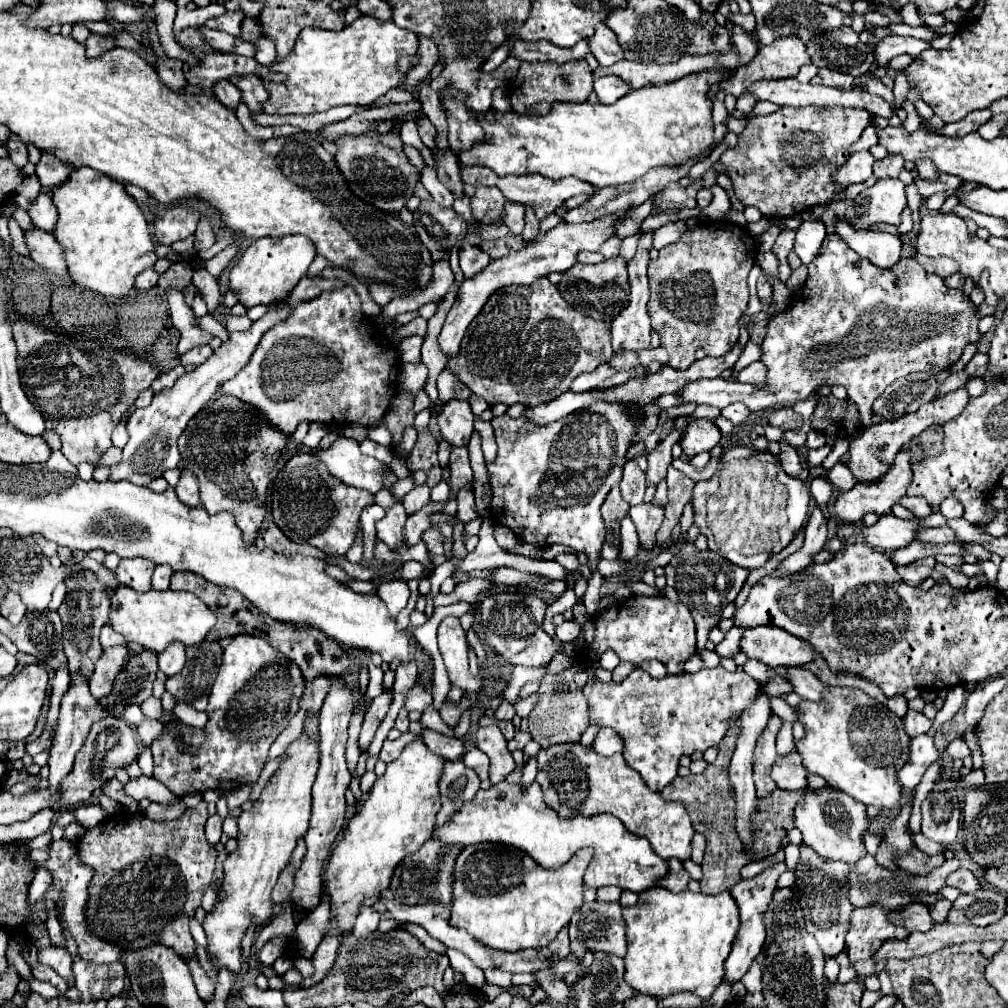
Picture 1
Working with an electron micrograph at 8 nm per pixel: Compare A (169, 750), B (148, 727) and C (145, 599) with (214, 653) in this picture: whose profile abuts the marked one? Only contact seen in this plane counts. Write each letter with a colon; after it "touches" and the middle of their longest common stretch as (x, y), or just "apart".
A: touches (214, 679)
B: apart
C: touches (196, 645)

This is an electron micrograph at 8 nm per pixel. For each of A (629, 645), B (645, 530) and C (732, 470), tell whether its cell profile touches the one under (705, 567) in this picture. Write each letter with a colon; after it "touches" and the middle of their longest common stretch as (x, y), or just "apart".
A: touches (694, 623)
B: apart
C: touches (728, 559)

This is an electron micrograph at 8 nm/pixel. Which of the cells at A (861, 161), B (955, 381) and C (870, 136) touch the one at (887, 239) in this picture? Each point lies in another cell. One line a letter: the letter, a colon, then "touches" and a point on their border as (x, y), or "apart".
A: apart
B: apart
C: apart

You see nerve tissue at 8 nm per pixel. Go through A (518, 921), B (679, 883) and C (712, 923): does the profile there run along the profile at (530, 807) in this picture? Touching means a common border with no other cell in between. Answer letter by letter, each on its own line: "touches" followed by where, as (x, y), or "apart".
A: touches (536, 861)
B: touches (665, 874)
C: touches (647, 889)

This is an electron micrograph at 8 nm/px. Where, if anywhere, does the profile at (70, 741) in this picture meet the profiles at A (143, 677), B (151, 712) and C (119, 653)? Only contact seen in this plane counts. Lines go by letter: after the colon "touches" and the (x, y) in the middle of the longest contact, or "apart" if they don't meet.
A: touches (102, 706)
B: apart
C: touches (90, 691)

